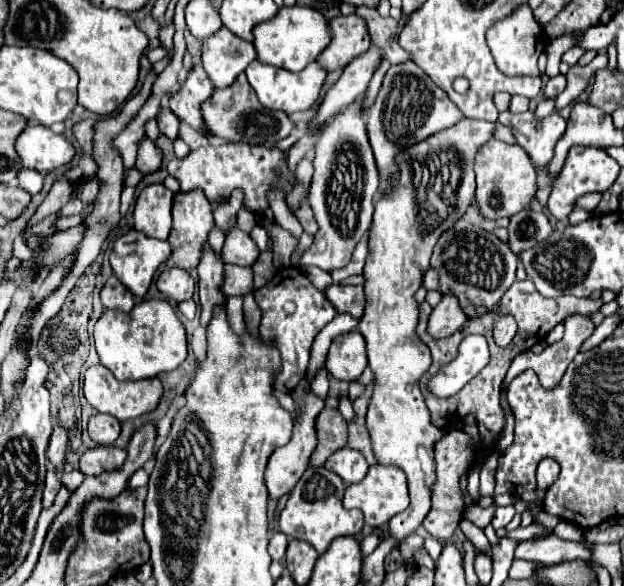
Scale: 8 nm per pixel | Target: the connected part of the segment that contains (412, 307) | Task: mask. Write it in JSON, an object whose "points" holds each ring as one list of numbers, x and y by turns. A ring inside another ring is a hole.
{"points":[[462,119,462,121,460,121,460,123,456,123,454,127,450,127,450,129,444,129,444,131,440,131,440,133,432,135,430,139,426,139,426,141,422,141,422,143,416,143,414,147,406,149,406,151,404,151,404,153,400,155,400,159,396,159,396,165,398,165,398,169,400,169,400,177,398,177,398,181,396,181,396,183,392,183,390,187,386,187,386,189,384,189,384,191,380,193,380,197,378,197,378,201,376,201,376,211,374,211,374,219,372,219,372,225,370,225,370,231,368,231,368,251,370,251,370,253,368,253,368,259,366,259,366,265,364,265,364,273,362,273,362,275,364,275,364,289,366,289,366,295,368,295,368,305,366,305,366,313,364,313,364,317,362,317,362,319,360,319,360,323,358,323,358,331,362,333,362,337,364,337,364,341,366,341,366,353,368,353,368,363,370,363,370,367,372,367,372,371,374,371,374,381,376,381,376,389,374,389,374,395,372,395,372,401,370,401,370,407,368,407,368,415,366,415,366,425,368,425,370,437,372,437,372,447,374,447,376,459,378,459,380,463,384,463,384,465,396,465,396,467,400,467,400,469,402,469,402,471,406,473,406,477,408,477,410,505,408,505,408,509,406,509,406,511,398,513,398,515,396,515,396,517,392,517,392,521,388,523,388,525,390,525,390,533,392,533,392,535,394,535,394,537,396,537,398,541,402,541,404,537,408,537,408,535,410,535,410,533,412,533,412,531,414,531,414,529,416,529,416,527,418,527,418,525,420,525,420,523,424,521,424,517,426,517,426,513,428,513,428,509,430,509,430,487,432,487,432,481,436,479,436,471,434,471,434,469,436,469,436,463,434,463,434,443,436,443,436,441,438,441,438,439,442,437,442,431,440,431,440,429,436,429,436,427,432,425,432,421,430,421,430,413,428,413,428,407,426,407,426,403,424,403,424,397,422,397,422,391,420,391,420,387,418,387,418,379,422,377,422,373,426,373,426,371,428,371,428,367,430,367,430,363,432,363,432,357,430,357,430,353,428,353,428,347,426,347,426,345,424,345,424,343,422,343,422,341,420,341,420,339,416,337,416,333,414,333,414,329,416,329,416,321,418,321,418,303,416,303,416,299,414,299,414,293,416,293,416,291,418,291,418,287,422,285,422,277,424,277,424,273,426,273,426,271,428,271,428,267,430,267,430,255,432,255,432,249,434,249,436,241,440,239,440,235,442,235,442,233,446,233,448,229,452,229,452,225,454,225,454,223,456,223,456,221,458,221,458,219,460,219,460,217,462,217,462,215,464,215,464,213,468,211,468,207,470,207,470,203,472,203,472,199,474,199,474,191,476,191,476,183,474,183,474,155,476,155,476,151,478,151,478,149,480,149,480,147,482,147,482,145,486,143,486,141,490,141,490,139,494,137,494,129,496,129,496,125,494,125,494,123,488,123,488,121,478,121,478,119],[448,145,452,145,452,149,456,149,458,157,460,157,460,159,464,161,464,165,462,165,462,179,460,179,460,183,456,181,456,177,452,179,452,171,450,171,450,169,448,169,446,165,442,165,442,159,440,159,440,153,442,153,442,151,438,151,438,153,432,153,432,149,448,149],[416,157,426,157,426,159,422,159,422,163,420,163,420,165,416,163,416,187,414,187,414,181,412,181,412,165,408,165,408,161,416,161]]}

